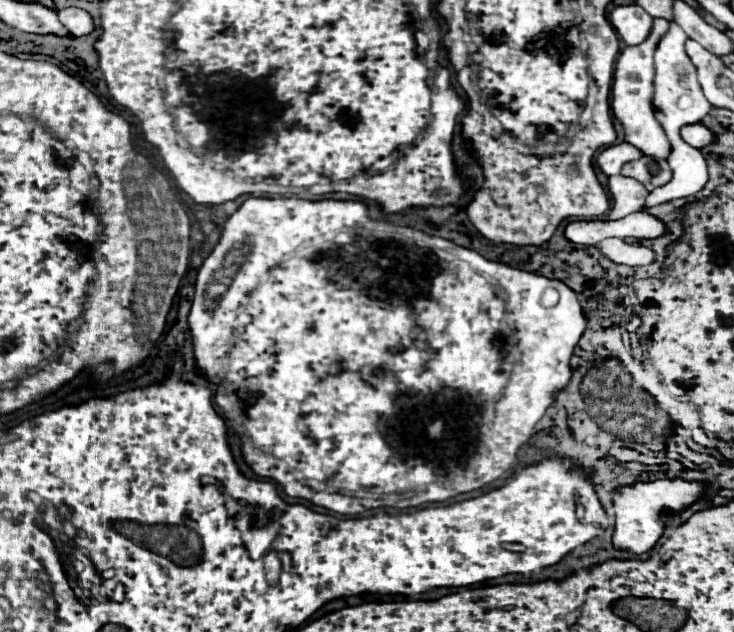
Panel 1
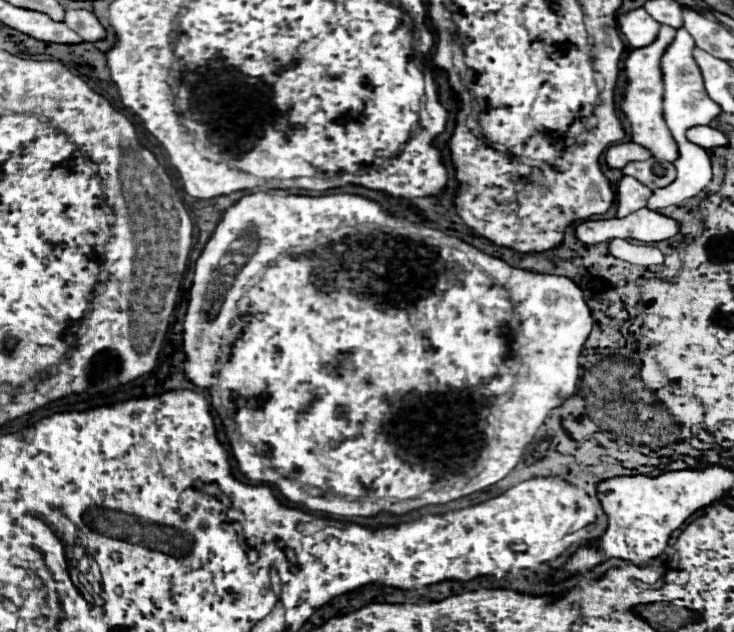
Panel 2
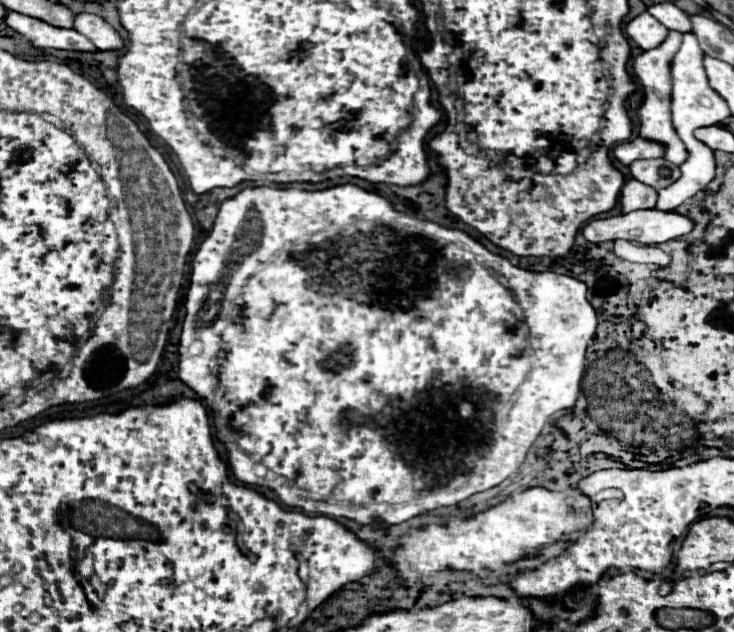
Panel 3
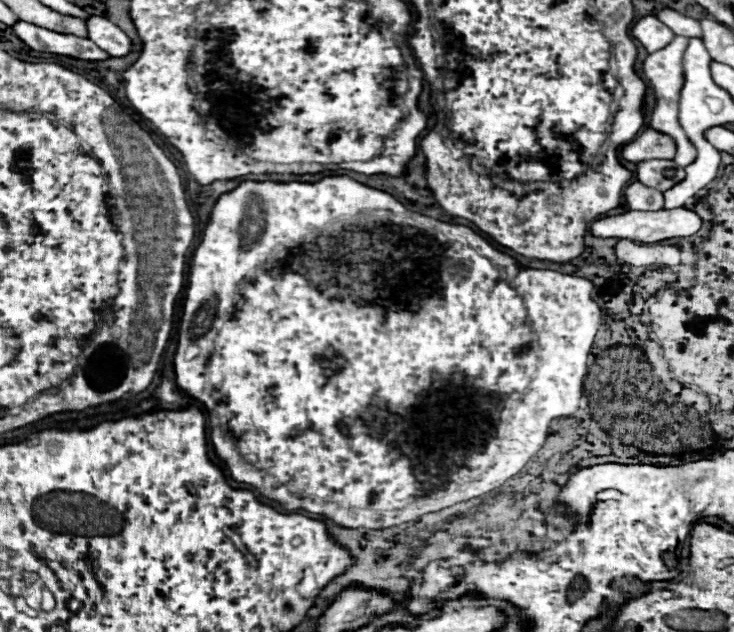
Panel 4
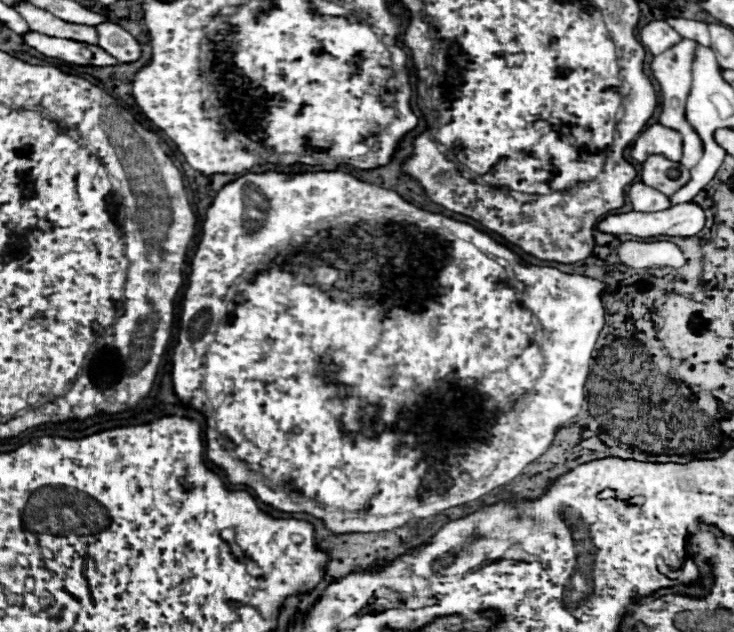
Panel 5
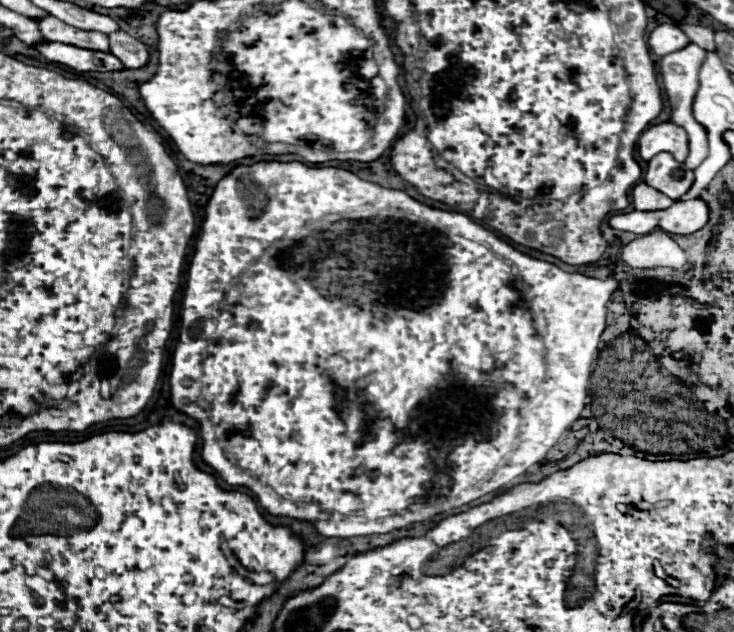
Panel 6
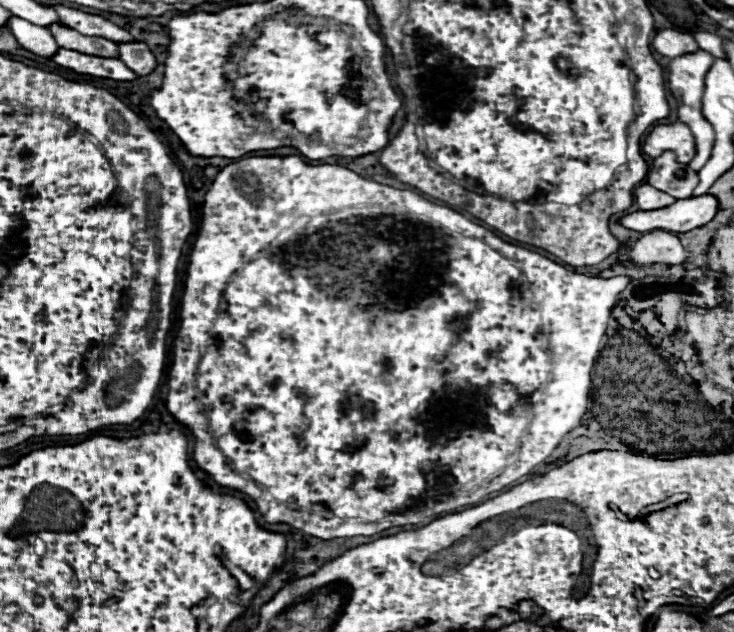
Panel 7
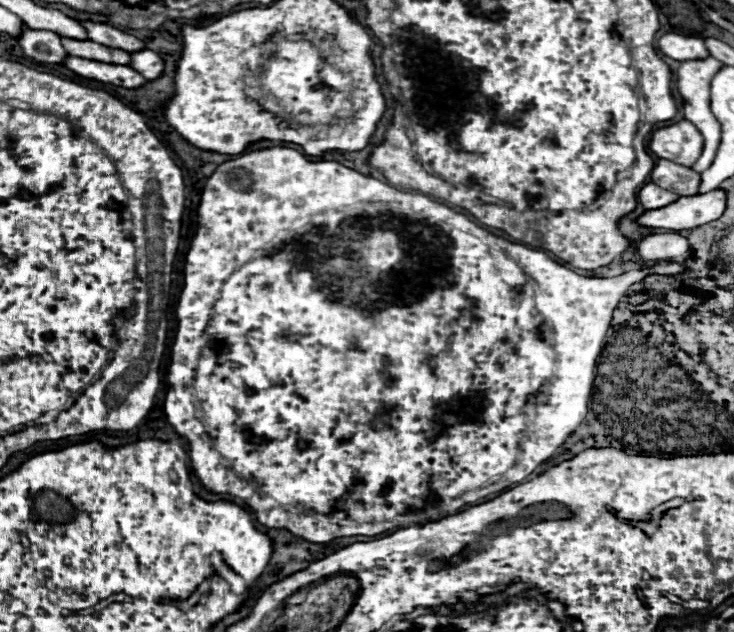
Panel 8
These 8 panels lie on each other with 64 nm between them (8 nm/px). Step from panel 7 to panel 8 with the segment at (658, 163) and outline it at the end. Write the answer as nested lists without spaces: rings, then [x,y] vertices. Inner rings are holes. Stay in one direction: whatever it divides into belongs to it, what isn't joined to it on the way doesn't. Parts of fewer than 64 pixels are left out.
[[[658,160],[650,174],[650,180],[664,190],[672,190],[678,196],[694,196],[698,194],[700,174],[692,168],[682,168],[670,160]]]

